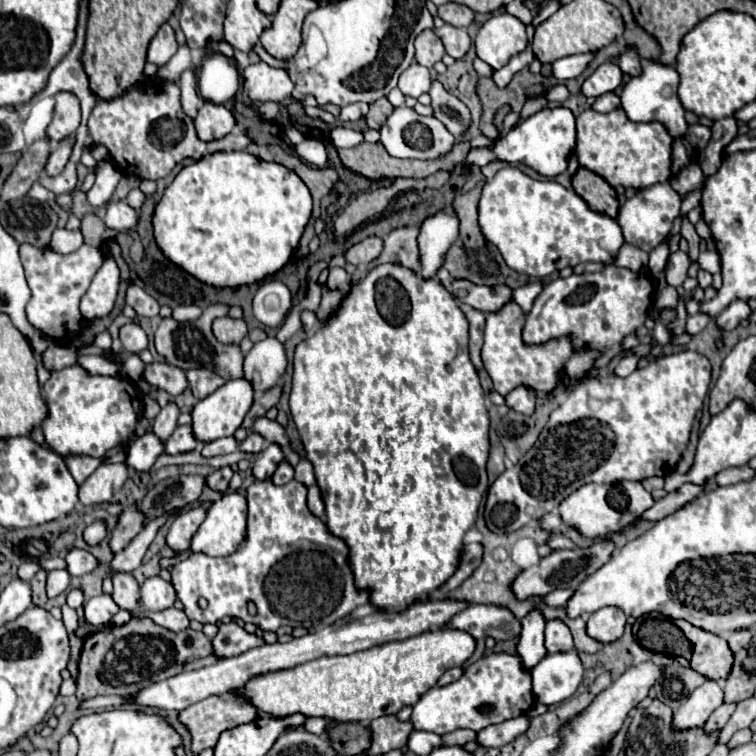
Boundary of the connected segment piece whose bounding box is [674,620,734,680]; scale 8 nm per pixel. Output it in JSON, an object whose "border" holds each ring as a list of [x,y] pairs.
{"border":[[[674,620],[674,624],[686,634],[686,638],[694,646],[690,661],[676,657],[681,665],[689,666],[710,680],[720,680],[730,674],[734,658],[732,658],[732,652],[724,638],[710,634],[702,628],[696,628],[696,626],[688,624],[686,620]]]}

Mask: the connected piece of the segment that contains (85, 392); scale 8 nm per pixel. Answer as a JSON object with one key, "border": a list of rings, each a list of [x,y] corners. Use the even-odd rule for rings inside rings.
{"border":[[[74,364],[70,368],[62,368],[62,372],[54,372],[50,380],[42,386],[48,418],[42,422],[42,430],[48,446],[60,456],[70,454],[88,454],[88,456],[104,456],[108,450],[116,448],[134,438],[134,426],[140,416],[142,394],[134,384],[128,384],[128,390],[120,378],[112,376],[90,376],[82,366]],[[60,374],[60,376],[58,376]],[[64,374],[64,376],[62,376]],[[56,380],[56,398],[54,402],[48,398],[50,384]]]}

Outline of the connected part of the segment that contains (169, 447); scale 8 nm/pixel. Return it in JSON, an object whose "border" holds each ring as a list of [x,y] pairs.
{"border":[[[178,426],[174,430],[174,434],[166,440],[166,452],[168,454],[184,454],[184,452],[190,452],[198,446],[198,440],[192,432],[190,426]]]}

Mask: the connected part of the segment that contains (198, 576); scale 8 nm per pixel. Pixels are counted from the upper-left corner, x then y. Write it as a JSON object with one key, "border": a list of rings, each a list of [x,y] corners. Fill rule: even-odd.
{"border":[[[256,480],[256,482],[252,482],[252,484],[248,486],[246,498],[248,498],[248,534],[246,534],[244,544],[242,544],[234,554],[222,556],[222,558],[212,558],[212,556],[206,556],[206,554],[188,554],[186,560],[182,560],[180,564],[176,564],[176,566],[172,568],[172,584],[174,584],[176,592],[178,592],[180,602],[184,604],[184,612],[186,612],[186,616],[188,616],[190,620],[198,620],[198,622],[202,622],[202,624],[206,624],[206,622],[216,624],[218,620],[222,620],[222,618],[228,616],[228,618],[240,618],[240,620],[244,620],[244,622],[254,622],[254,624],[260,626],[262,630],[272,630],[272,632],[276,632],[280,626],[292,626],[292,628],[304,626],[304,628],[310,630],[310,628],[316,628],[318,624],[320,624],[320,626],[330,626],[330,624],[334,624],[338,618],[350,614],[356,606],[368,602],[368,594],[366,594],[364,590],[360,592],[360,590],[354,586],[354,574],[352,574],[352,570],[350,570],[350,592],[344,592],[344,570],[348,570],[348,546],[344,544],[344,540],[332,536],[332,534],[328,532],[326,524],[324,524],[320,518],[316,518],[316,516],[308,510],[308,506],[306,506],[306,486],[304,486],[304,484],[292,480],[292,482],[284,484],[284,486],[274,486],[270,480]],[[198,598],[206,598],[206,600],[208,600],[208,608],[206,608],[206,610],[198,608]],[[248,602],[254,602],[254,604],[256,604],[256,610],[258,610],[256,618],[248,614]]]}

